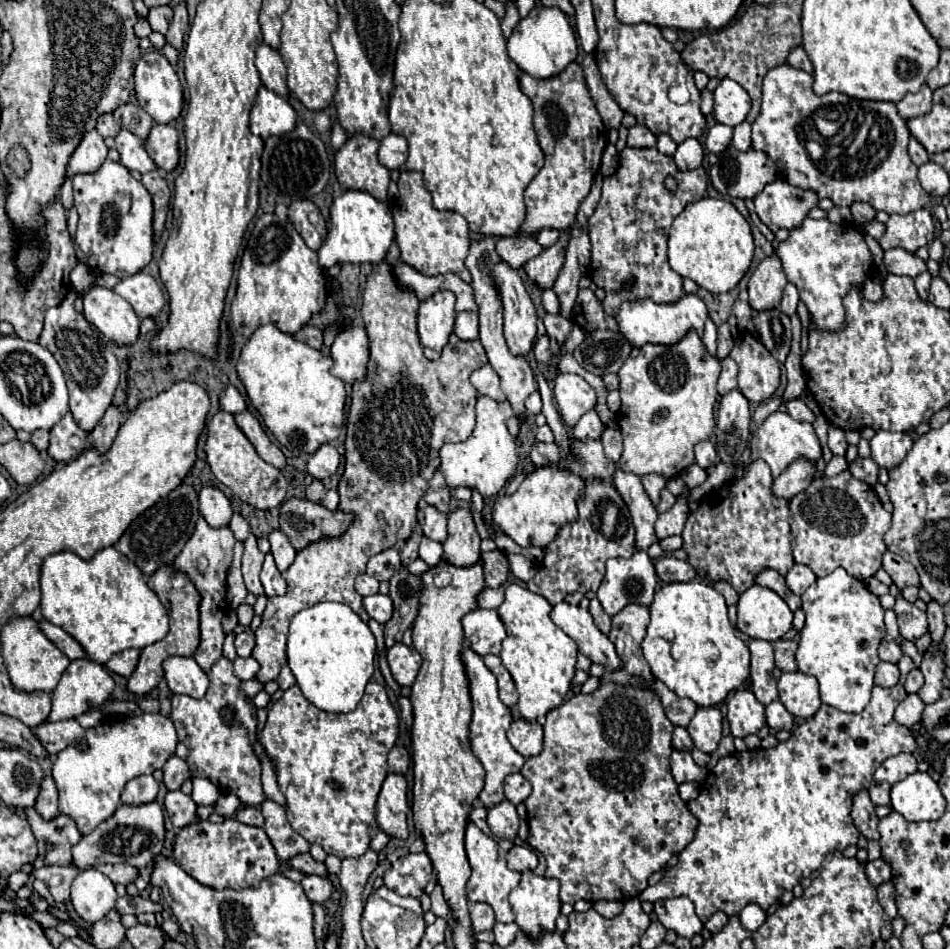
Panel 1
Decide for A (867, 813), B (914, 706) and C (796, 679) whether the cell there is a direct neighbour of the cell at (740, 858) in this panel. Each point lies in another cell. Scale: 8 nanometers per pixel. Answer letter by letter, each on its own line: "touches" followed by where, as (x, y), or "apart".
A: touches (850, 810)
B: touches (895, 718)
C: touches (813, 715)

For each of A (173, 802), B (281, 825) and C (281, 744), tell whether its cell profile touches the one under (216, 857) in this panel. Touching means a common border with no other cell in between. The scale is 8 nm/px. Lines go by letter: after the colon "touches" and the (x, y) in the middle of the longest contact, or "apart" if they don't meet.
A: touches (187, 825)
B: touches (273, 846)
C: apart

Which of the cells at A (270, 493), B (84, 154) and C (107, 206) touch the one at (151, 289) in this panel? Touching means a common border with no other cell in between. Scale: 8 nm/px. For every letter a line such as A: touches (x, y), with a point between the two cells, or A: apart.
A: apart
B: apart
C: touches (132, 274)

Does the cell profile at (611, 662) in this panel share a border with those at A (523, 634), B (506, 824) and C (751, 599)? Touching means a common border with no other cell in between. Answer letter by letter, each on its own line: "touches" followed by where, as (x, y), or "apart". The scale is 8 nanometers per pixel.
A: touches (563, 630)
B: apart
C: apart

